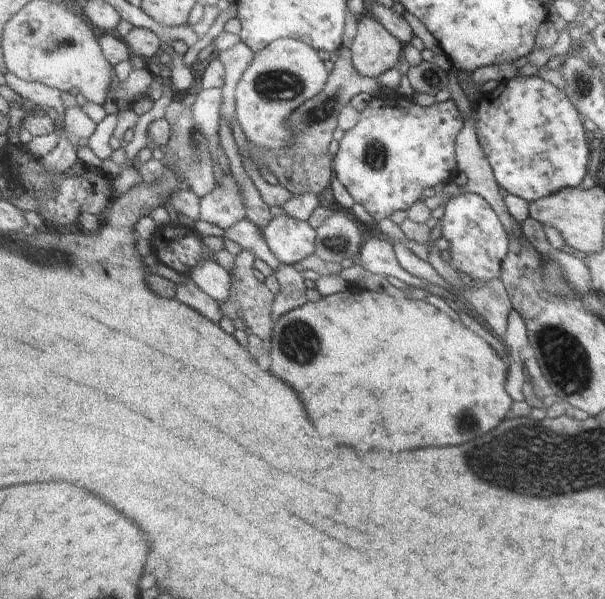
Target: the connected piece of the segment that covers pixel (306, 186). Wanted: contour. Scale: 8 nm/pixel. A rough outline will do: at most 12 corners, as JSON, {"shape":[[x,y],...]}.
{"shape":[[336,57],[325,92],[289,118],[277,150],[249,140],[257,168],[295,195],[325,194],[339,114],[378,79]]}

